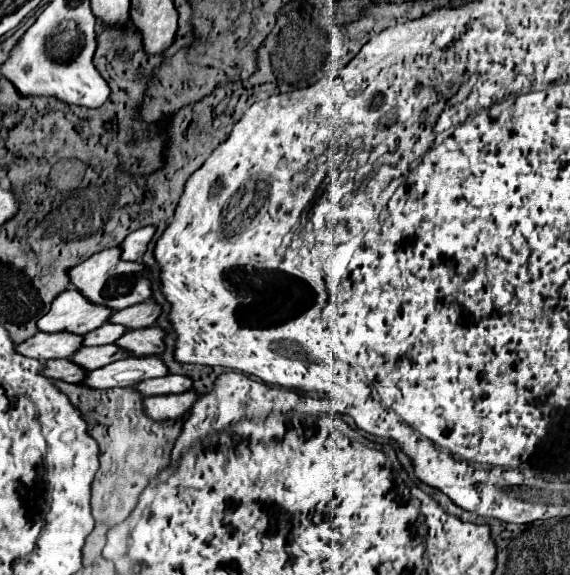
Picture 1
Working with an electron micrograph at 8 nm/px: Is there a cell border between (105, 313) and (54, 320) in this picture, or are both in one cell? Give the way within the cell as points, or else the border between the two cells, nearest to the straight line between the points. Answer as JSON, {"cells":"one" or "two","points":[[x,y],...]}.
{"cells":"one","points":[[79,318]]}

